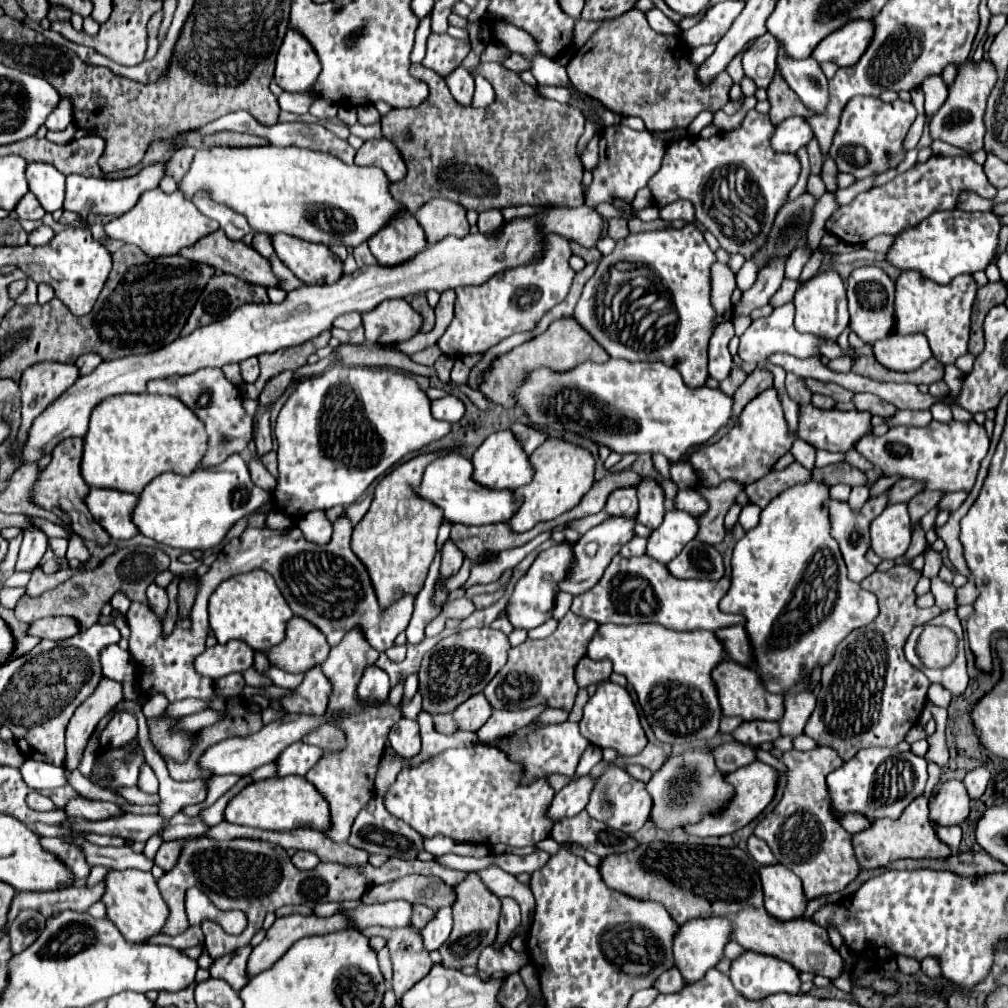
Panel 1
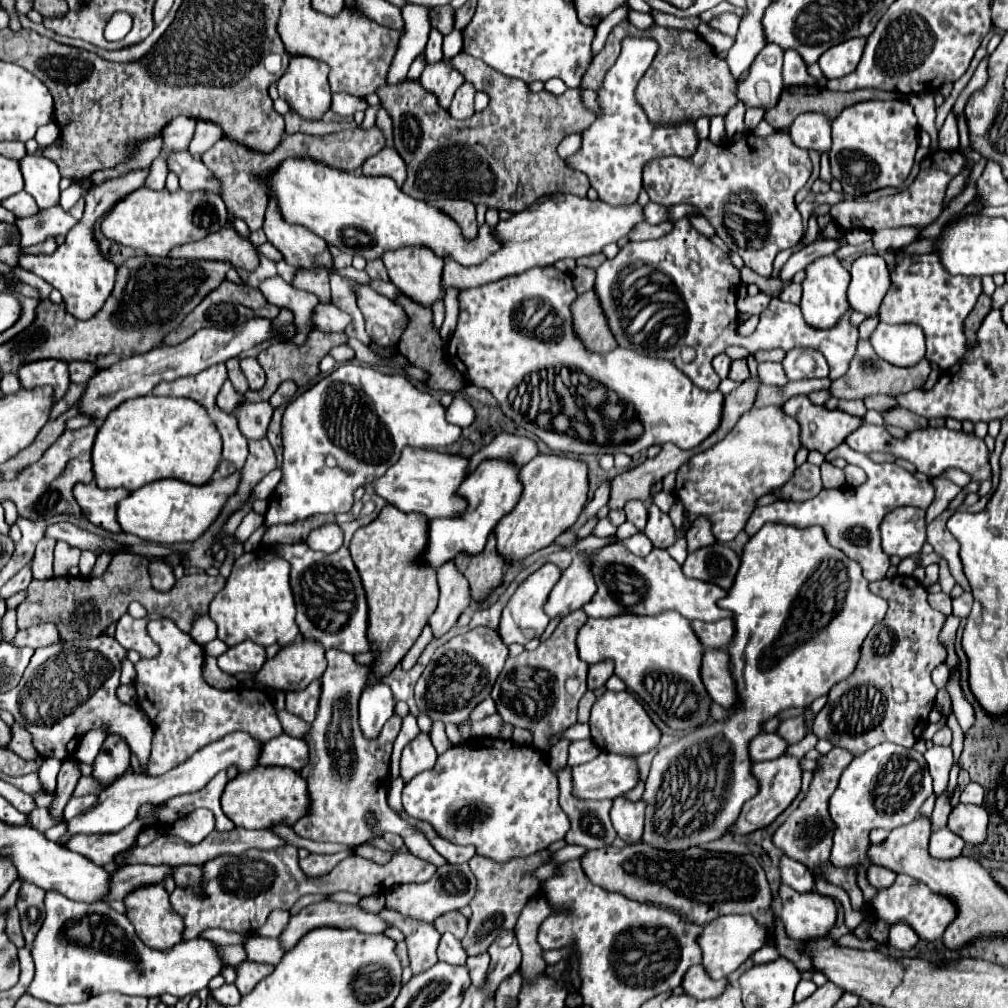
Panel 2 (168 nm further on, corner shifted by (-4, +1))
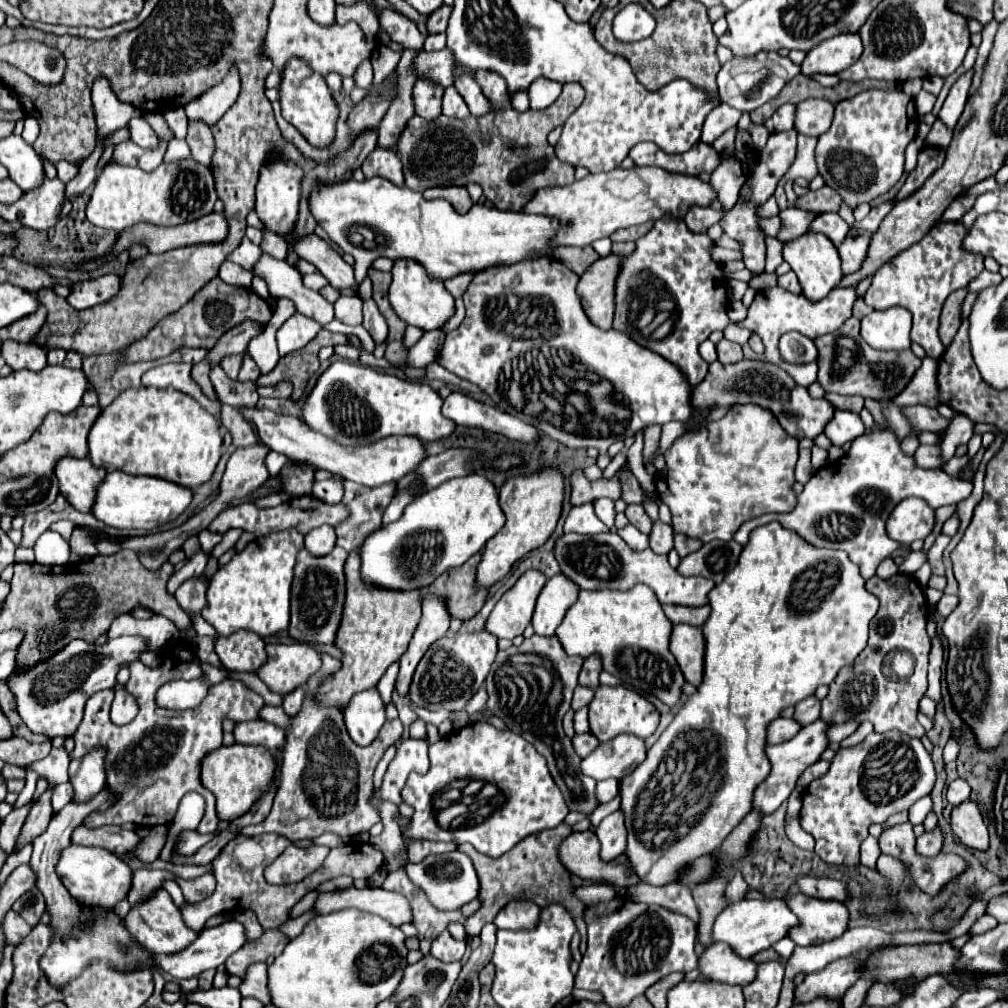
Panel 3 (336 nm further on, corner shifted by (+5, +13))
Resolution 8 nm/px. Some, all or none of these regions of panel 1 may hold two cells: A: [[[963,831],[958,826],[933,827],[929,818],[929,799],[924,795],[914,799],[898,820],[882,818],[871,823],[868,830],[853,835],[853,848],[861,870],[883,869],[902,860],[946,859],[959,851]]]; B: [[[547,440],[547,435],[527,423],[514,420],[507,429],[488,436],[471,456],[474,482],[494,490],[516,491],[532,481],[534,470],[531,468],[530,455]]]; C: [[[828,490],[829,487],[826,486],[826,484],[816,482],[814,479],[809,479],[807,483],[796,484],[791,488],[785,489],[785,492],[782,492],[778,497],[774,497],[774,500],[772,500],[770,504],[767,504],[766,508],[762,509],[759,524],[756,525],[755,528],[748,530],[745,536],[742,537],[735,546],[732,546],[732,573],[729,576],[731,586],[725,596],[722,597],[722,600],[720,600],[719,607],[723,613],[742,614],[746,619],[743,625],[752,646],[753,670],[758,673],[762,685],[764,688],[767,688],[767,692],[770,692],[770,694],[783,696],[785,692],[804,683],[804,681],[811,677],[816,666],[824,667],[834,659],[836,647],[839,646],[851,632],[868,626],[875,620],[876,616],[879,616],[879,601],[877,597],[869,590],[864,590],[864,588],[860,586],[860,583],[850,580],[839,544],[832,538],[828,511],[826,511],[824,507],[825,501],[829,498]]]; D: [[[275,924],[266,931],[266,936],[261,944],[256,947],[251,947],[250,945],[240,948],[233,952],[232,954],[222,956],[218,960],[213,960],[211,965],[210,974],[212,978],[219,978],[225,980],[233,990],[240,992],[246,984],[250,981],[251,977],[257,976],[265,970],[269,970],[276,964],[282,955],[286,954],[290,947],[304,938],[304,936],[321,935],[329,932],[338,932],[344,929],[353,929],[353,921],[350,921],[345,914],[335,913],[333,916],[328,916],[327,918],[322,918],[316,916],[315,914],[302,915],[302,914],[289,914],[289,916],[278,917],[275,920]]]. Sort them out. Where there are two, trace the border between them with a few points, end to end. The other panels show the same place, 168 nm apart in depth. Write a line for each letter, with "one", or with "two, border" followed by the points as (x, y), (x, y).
A: two, border (935, 827), (934, 831), (937, 837), (953, 852)
B: two, border (508, 427), (520, 444), (521, 449), (529, 456)
C: one
D: two, border (253, 947), (246, 962), (246, 973), (250, 977)

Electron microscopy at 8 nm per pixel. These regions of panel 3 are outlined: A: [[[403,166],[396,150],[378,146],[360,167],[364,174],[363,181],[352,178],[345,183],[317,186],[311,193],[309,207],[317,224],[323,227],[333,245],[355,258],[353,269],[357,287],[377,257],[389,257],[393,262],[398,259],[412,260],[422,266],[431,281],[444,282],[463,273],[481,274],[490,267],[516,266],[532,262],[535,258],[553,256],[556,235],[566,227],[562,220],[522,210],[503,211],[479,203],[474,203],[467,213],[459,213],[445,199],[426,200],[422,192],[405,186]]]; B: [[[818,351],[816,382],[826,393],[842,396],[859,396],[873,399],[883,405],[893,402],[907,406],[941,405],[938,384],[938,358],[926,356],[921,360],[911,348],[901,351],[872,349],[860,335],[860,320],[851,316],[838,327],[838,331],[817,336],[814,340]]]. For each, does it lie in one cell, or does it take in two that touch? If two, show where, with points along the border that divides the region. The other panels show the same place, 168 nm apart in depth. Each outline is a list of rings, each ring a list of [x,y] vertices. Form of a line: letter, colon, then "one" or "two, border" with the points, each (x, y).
A: two, border (364, 180), (374, 176), (381, 176), (398, 186), (404, 186)
B: two, border (922, 360), (908, 385), (892, 401)

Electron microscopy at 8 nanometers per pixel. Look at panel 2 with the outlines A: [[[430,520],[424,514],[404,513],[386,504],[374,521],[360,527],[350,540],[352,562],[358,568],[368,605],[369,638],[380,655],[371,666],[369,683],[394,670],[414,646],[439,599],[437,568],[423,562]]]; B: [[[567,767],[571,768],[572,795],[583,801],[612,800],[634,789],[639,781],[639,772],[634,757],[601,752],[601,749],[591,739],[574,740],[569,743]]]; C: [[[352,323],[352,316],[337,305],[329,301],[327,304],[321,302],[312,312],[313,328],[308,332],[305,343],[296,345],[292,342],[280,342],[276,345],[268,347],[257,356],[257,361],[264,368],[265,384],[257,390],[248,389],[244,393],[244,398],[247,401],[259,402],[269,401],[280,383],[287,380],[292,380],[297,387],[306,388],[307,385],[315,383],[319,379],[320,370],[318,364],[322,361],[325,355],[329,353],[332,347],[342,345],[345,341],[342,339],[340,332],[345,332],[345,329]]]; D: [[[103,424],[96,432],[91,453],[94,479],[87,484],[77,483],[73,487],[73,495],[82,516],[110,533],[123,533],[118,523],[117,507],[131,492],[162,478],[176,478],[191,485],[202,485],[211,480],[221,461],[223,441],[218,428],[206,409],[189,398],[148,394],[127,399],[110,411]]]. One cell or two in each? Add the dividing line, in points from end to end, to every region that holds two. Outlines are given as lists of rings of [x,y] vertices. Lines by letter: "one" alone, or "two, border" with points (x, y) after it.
A: one
B: two, border (600, 751), (590, 760), (575, 764), (571, 768)
C: two, border (313, 328), (326, 331), (339, 332)
D: two, border (93, 479), (102, 488), (124, 486), (131, 491)

